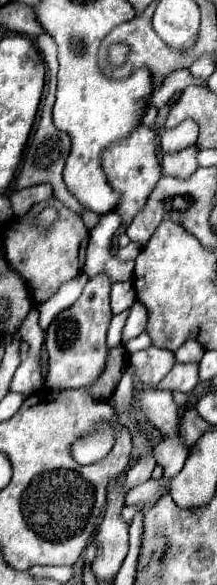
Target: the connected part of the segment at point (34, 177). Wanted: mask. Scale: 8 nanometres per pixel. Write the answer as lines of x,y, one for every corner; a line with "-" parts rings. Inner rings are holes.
52,97
50,99
44,99
44,107
42,107
42,119
38,123
38,129
28,145
28,149
24,151
24,163
22,163
22,169
16,177
16,189
24,189
24,187
30,187
30,185
38,185
38,183
50,183
54,187
54,195
58,197
58,201
62,205
66,205
68,209
72,209
74,213
82,215
86,209
84,205
78,203
78,199
66,189
64,185
64,179
62,179
62,169
64,169
64,163
66,163
66,157
70,153
70,137
56,129
54,123
52,123

